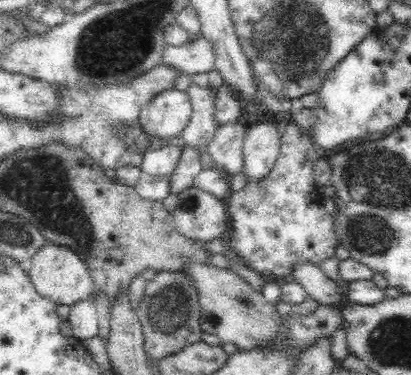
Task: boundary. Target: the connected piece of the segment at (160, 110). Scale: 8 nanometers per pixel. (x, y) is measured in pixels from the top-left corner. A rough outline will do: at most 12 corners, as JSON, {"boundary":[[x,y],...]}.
{"boundary":[[167,89],[140,108],[149,138],[179,137],[193,107]]}

